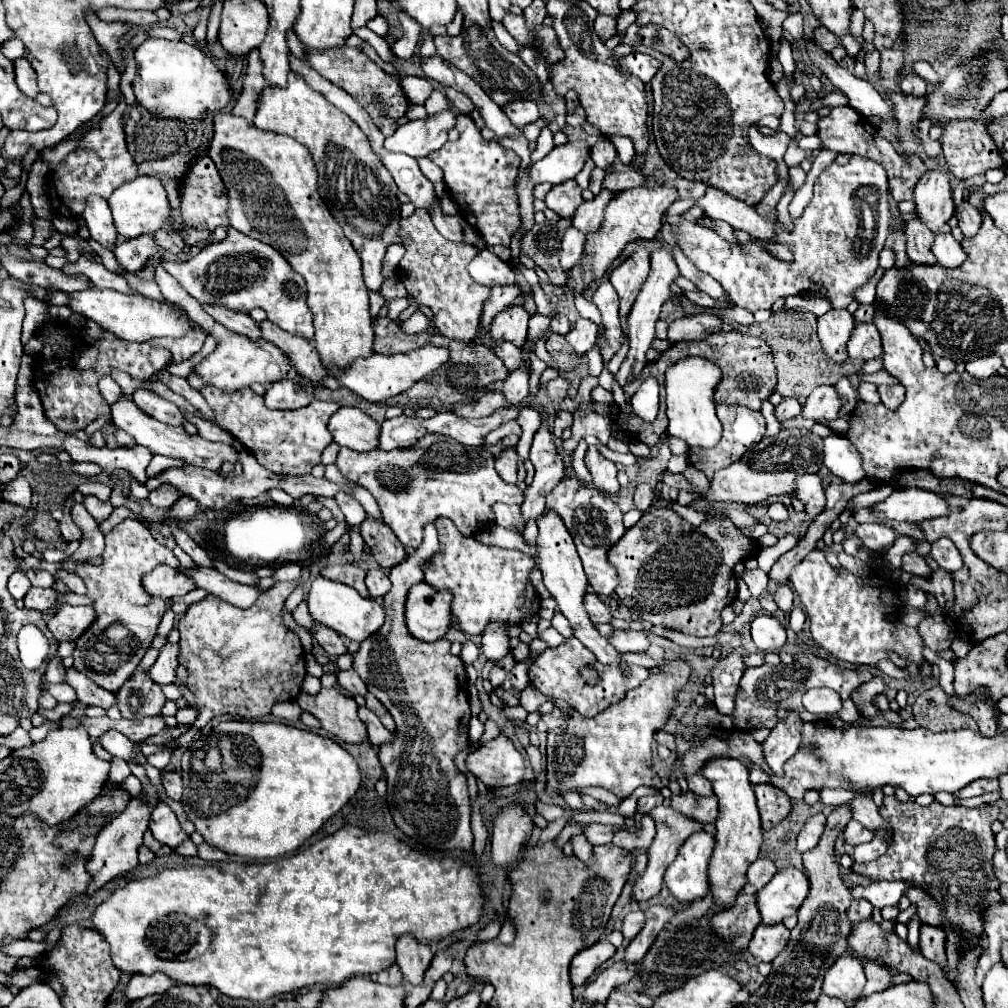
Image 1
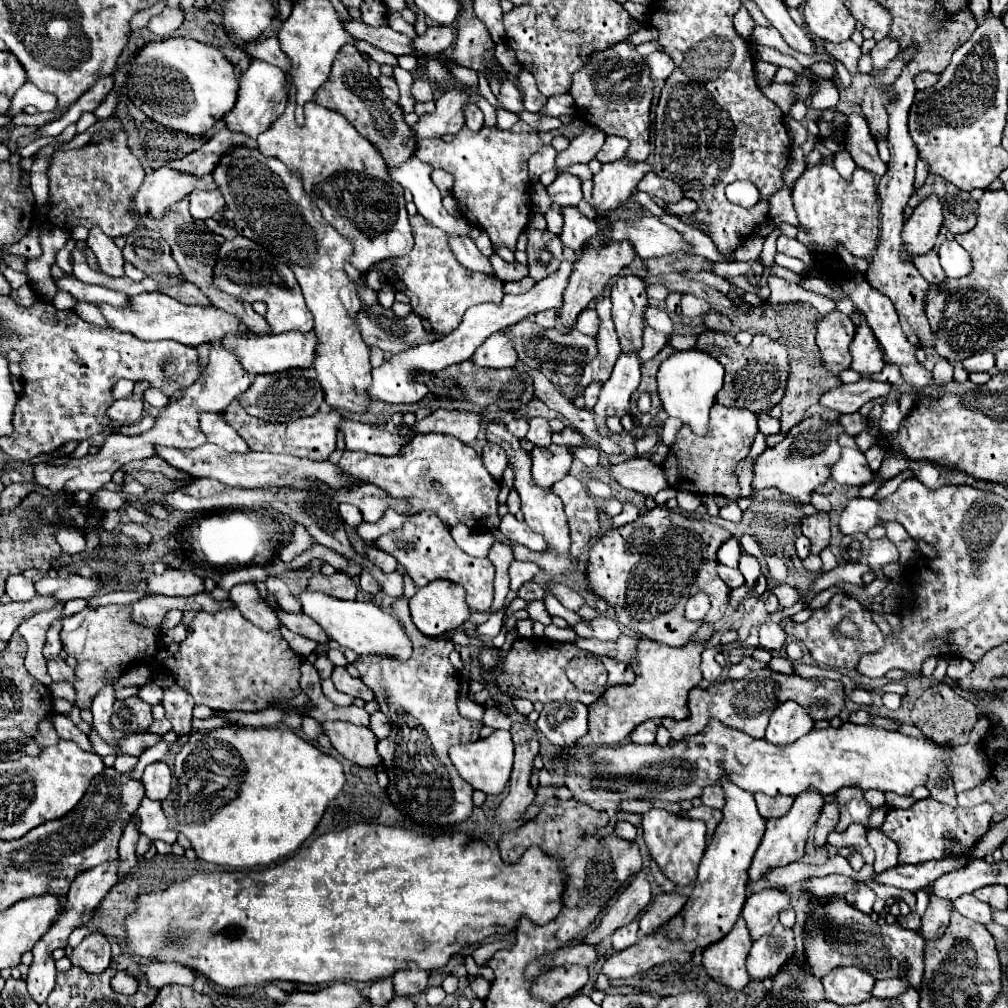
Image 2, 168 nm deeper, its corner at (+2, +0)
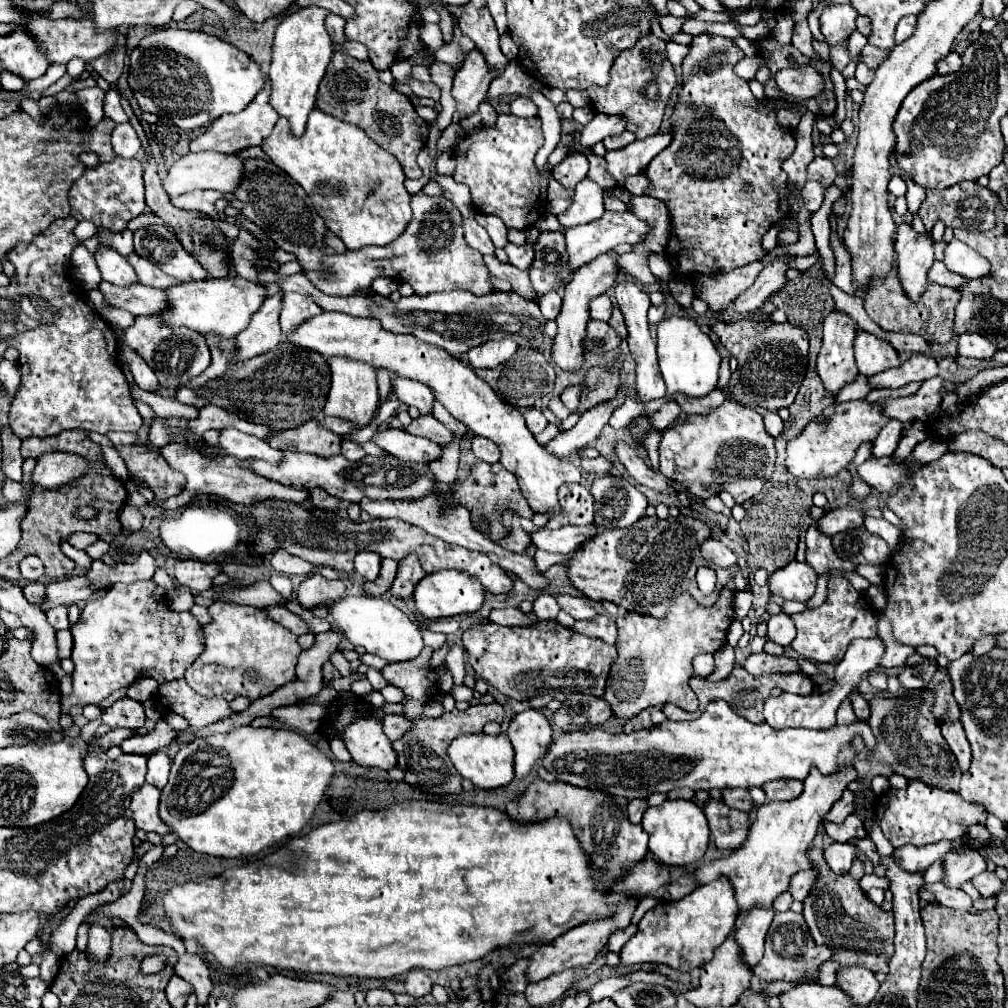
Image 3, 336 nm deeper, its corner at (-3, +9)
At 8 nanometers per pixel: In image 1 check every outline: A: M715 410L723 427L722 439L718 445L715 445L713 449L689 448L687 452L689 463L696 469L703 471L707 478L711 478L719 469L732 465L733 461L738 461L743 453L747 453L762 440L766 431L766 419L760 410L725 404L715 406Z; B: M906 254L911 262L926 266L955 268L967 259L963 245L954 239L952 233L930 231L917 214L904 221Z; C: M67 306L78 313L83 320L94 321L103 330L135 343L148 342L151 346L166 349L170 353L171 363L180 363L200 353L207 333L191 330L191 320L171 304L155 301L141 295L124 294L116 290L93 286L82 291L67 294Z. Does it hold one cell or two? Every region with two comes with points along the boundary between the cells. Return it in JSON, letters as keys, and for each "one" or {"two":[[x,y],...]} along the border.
{"A":"one","B":{"two":[[935,234],[930,243],[930,252],[935,258],[936,265]]},"C":{"two":[[191,330],[188,330],[179,337],[156,337],[147,341]]}}

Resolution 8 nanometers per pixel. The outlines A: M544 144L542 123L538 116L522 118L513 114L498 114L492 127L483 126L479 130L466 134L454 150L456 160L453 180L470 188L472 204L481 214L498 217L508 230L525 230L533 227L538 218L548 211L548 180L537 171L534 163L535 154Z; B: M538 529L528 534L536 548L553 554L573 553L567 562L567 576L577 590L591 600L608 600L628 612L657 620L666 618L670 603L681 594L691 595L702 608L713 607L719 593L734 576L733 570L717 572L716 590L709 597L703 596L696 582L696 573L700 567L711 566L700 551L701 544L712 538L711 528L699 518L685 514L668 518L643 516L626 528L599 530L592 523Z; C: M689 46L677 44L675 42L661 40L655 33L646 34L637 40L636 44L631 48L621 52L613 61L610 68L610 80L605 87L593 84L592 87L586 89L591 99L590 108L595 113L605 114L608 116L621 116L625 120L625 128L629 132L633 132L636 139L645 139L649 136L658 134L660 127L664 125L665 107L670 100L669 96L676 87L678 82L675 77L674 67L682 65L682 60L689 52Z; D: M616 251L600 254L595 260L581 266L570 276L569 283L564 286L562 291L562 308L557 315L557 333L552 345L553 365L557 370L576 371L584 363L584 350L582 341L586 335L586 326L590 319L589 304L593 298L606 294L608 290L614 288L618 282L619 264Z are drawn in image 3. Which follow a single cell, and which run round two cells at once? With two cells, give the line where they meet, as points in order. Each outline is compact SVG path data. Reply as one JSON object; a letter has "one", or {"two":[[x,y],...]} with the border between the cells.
{"A":"one","B":{"two":[[599,530],[586,541],[573,553]]},"C":{"two":[[666,41],[666,59],[673,67]]},"D":"one"}

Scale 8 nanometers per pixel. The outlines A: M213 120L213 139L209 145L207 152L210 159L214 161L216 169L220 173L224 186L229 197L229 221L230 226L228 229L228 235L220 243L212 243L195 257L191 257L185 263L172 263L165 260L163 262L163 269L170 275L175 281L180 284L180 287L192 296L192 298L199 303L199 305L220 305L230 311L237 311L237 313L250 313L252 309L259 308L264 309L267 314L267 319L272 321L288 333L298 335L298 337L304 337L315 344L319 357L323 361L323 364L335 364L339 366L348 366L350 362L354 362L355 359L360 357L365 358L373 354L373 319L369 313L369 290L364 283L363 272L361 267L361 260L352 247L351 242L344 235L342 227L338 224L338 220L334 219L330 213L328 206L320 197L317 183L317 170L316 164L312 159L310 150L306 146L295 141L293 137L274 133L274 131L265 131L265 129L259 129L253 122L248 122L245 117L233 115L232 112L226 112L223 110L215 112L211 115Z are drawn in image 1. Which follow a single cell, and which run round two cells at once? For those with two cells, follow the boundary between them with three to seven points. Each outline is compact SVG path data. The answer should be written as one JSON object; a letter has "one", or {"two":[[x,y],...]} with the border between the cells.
{"A":{"two":[[230,226],[270,244],[303,278],[307,291],[305,303],[312,313],[312,340]]}}

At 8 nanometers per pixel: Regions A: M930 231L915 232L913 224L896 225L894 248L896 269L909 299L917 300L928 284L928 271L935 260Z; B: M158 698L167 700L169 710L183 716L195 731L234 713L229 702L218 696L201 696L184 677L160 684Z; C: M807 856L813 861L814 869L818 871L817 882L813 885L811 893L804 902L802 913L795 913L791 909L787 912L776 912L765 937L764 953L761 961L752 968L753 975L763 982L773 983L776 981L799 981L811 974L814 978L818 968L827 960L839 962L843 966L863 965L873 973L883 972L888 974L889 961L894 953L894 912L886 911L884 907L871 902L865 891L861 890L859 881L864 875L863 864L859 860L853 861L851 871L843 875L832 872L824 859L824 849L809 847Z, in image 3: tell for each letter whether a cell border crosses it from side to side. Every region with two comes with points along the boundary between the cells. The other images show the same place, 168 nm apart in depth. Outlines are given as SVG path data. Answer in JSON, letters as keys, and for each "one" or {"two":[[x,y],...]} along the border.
{"A":"one","B":"one","C":{"two":[[802,912],[812,939],[828,949],[831,953],[830,958]]}}

